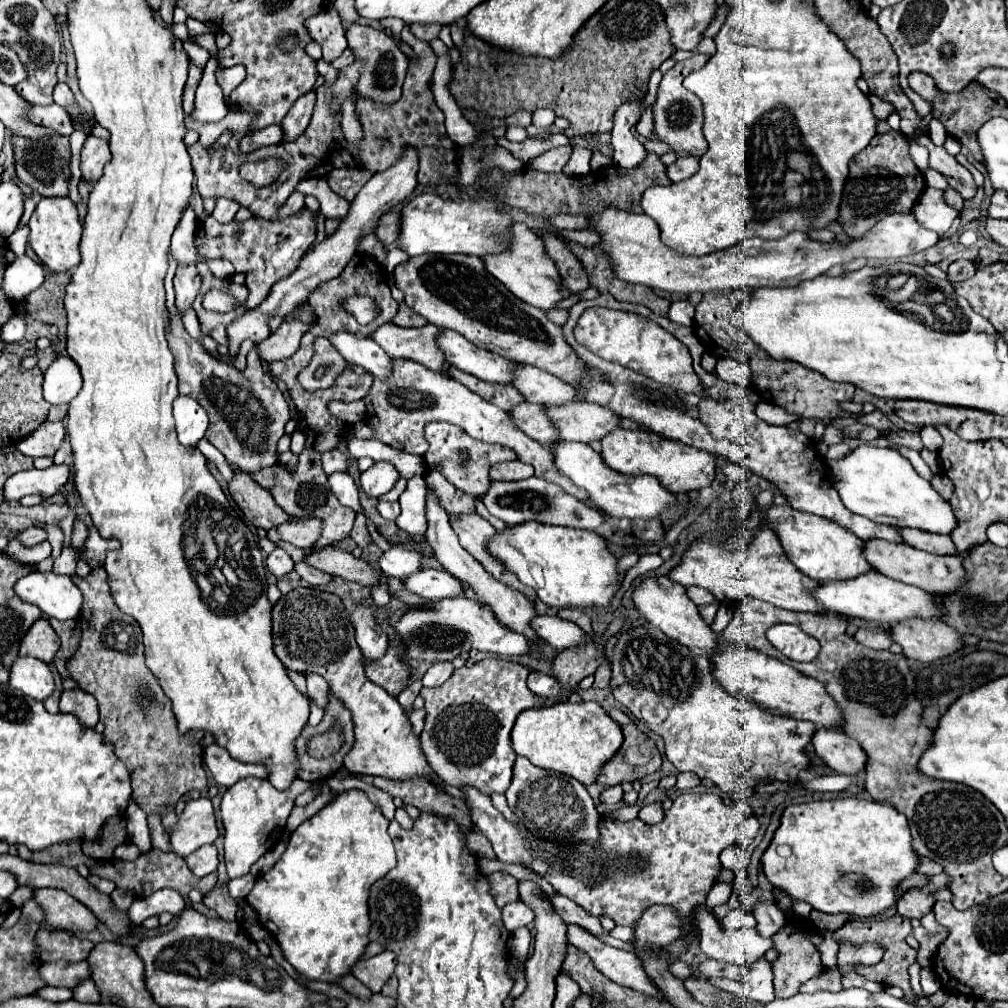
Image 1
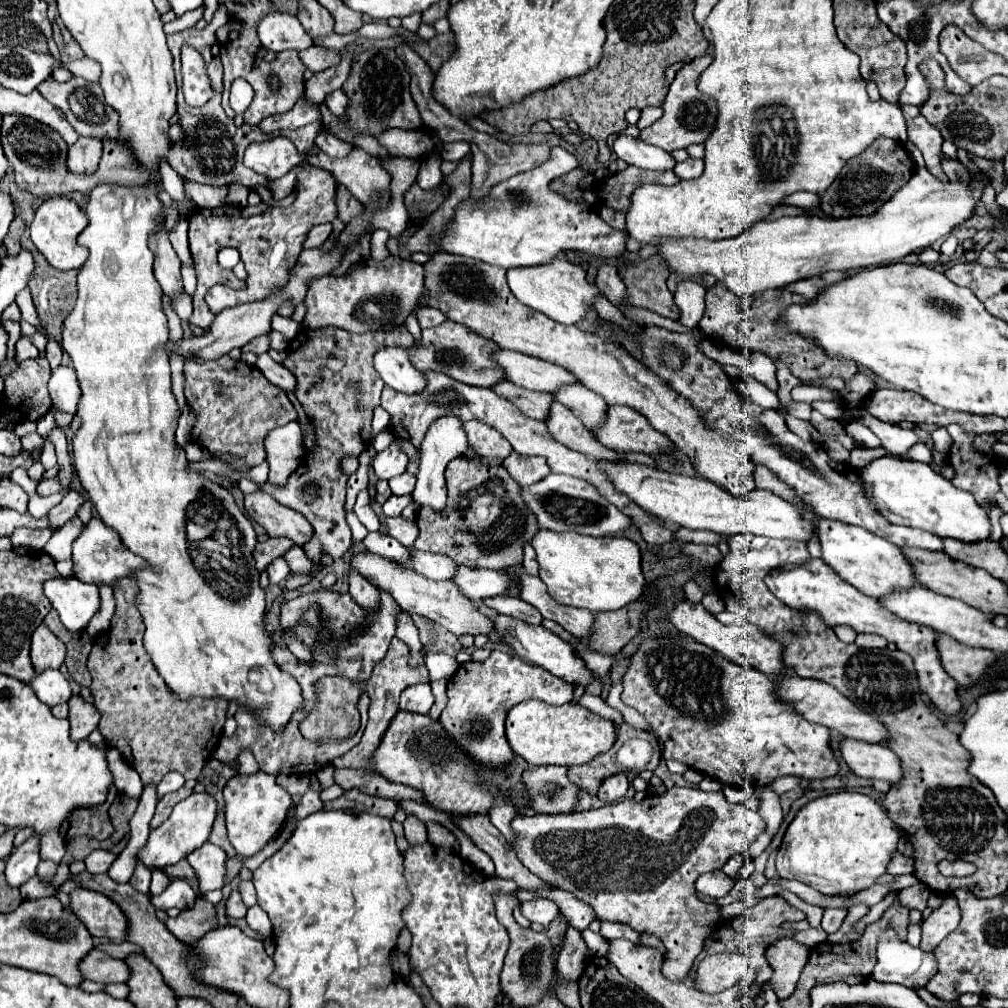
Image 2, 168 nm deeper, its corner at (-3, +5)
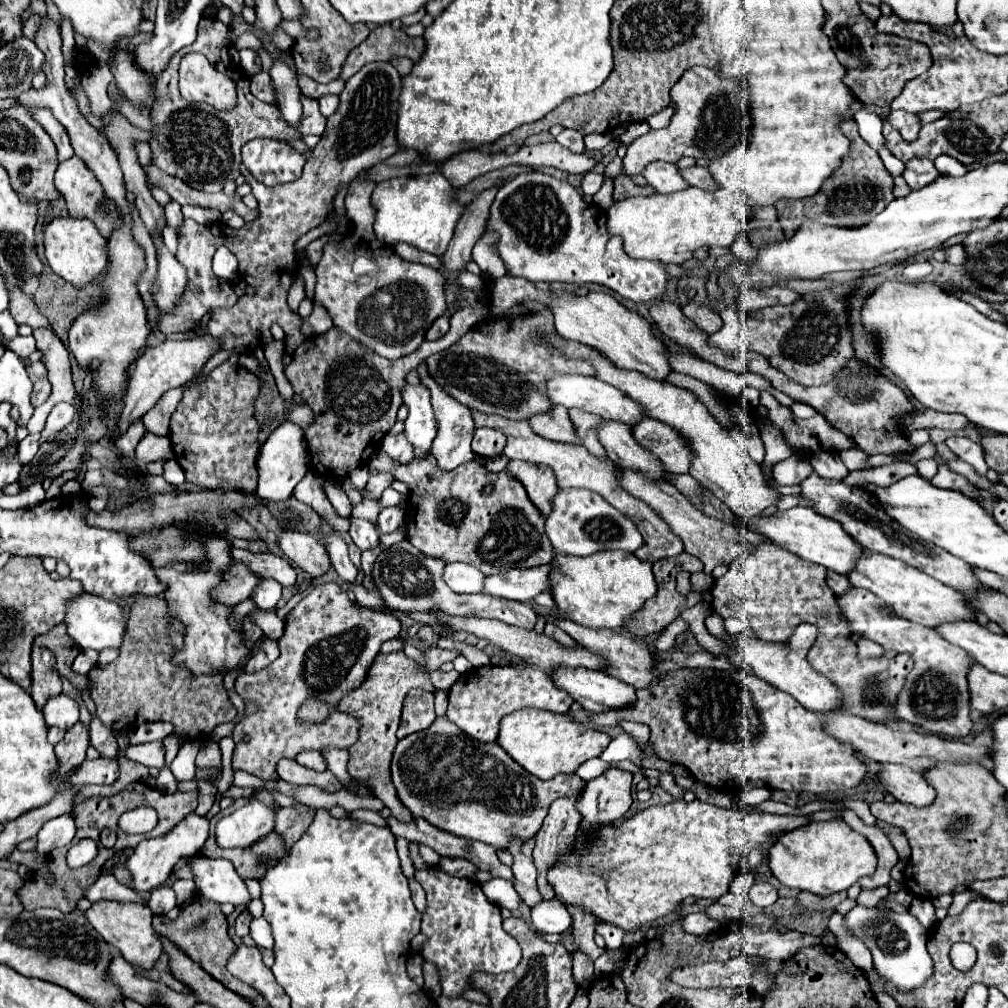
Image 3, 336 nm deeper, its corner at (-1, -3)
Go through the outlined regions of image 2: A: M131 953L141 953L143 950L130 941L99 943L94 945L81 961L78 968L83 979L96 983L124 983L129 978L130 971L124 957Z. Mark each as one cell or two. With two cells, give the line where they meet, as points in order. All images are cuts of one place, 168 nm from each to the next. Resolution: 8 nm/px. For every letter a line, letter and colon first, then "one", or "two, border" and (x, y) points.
A: two, border (94, 948), (109, 954), (123, 960)

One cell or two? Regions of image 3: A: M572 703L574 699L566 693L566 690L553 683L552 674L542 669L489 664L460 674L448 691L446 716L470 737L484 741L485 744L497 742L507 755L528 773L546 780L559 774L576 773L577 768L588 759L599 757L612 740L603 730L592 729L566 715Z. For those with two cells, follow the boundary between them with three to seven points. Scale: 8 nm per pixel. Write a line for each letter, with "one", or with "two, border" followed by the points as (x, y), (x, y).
A: two, border (564, 714), (534, 707), (513, 710), (499, 722), (496, 741)

